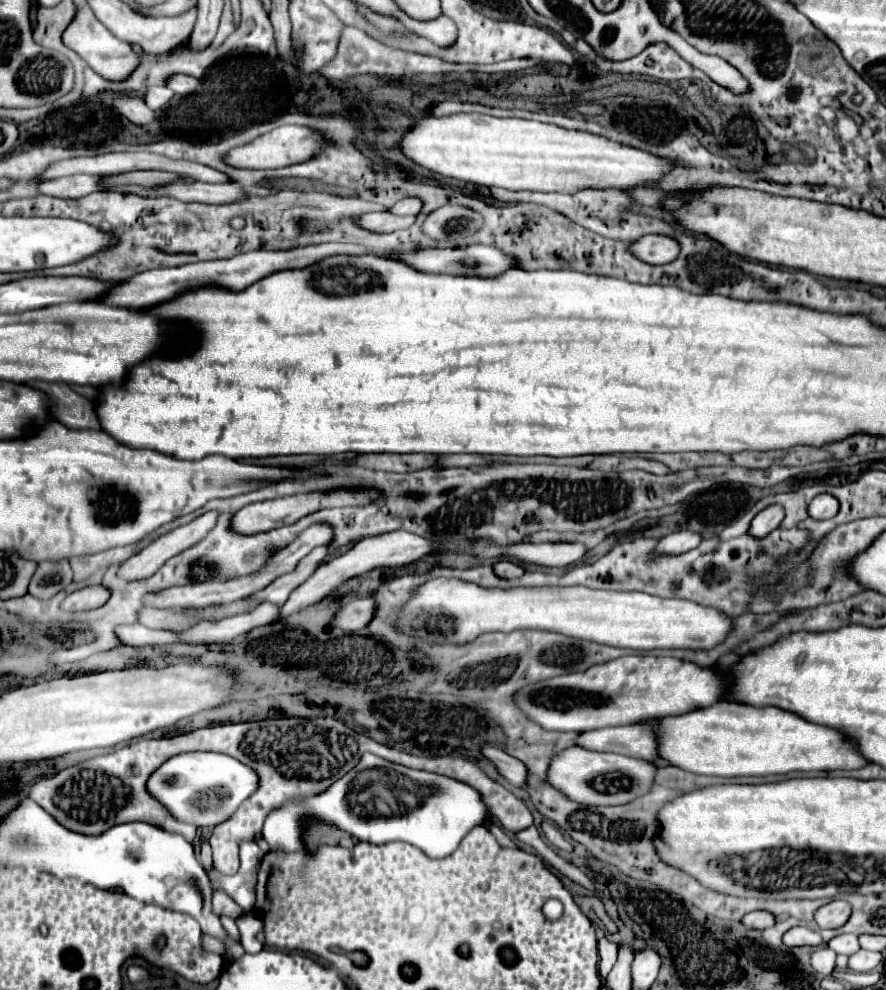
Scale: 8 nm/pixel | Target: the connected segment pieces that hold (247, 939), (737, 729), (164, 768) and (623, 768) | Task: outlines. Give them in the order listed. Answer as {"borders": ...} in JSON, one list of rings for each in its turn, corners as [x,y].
{"borders":[[[[246,912],[244,916],[240,916],[236,923],[241,935],[241,944],[245,952],[250,954],[256,954],[260,952],[264,944],[256,939],[256,934],[263,930],[264,924],[258,917],[253,917]]],[[[720,702],[708,710],[694,710],[680,718],[648,720],[664,730],[660,758],[672,766],[706,776],[768,776],[794,770],[856,770],[868,760],[860,756],[852,738],[842,732],[806,722],[804,718],[776,706],[744,706]]],[[[186,752],[164,762],[148,780],[148,790],[166,804],[176,818],[200,828],[214,828],[228,820],[232,812],[258,788],[258,774],[240,760],[218,752]]],[[[574,746],[560,752],[556,758],[552,758],[548,778],[552,786],[556,786],[560,792],[568,794],[568,798],[574,798],[580,804],[614,806],[614,804],[632,802],[634,798],[648,794],[650,788],[654,786],[656,770],[658,766],[654,762],[642,758],[630,758],[630,756],[608,754],[608,752],[592,752]]]]}

